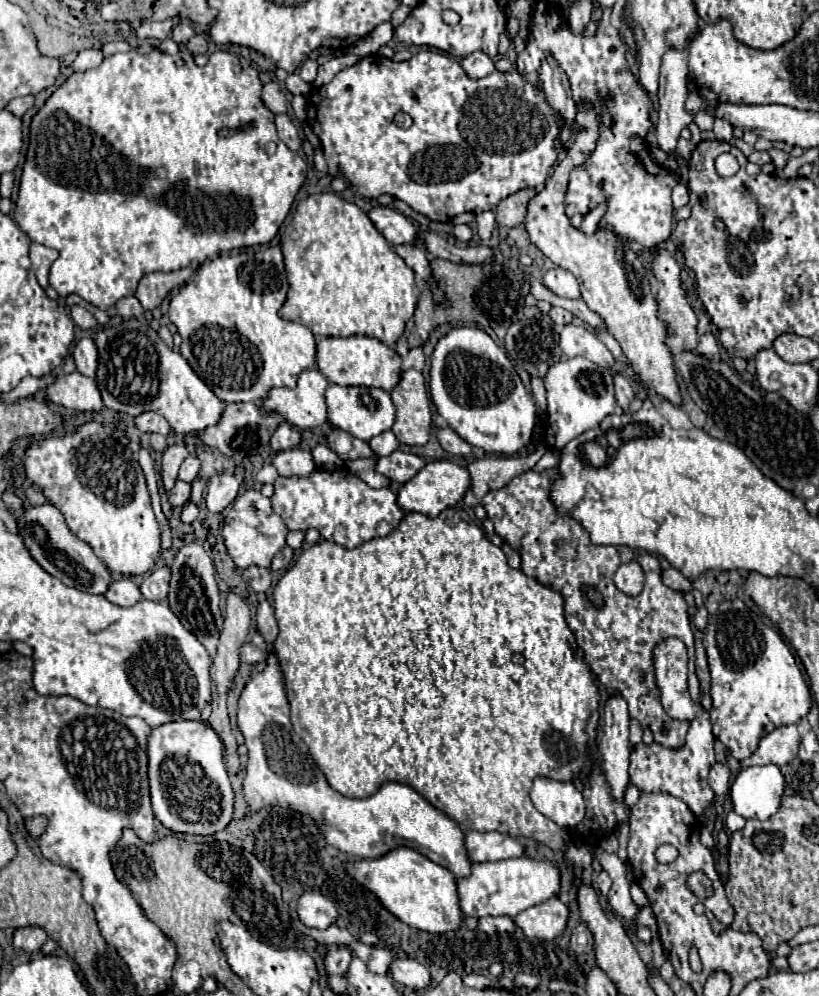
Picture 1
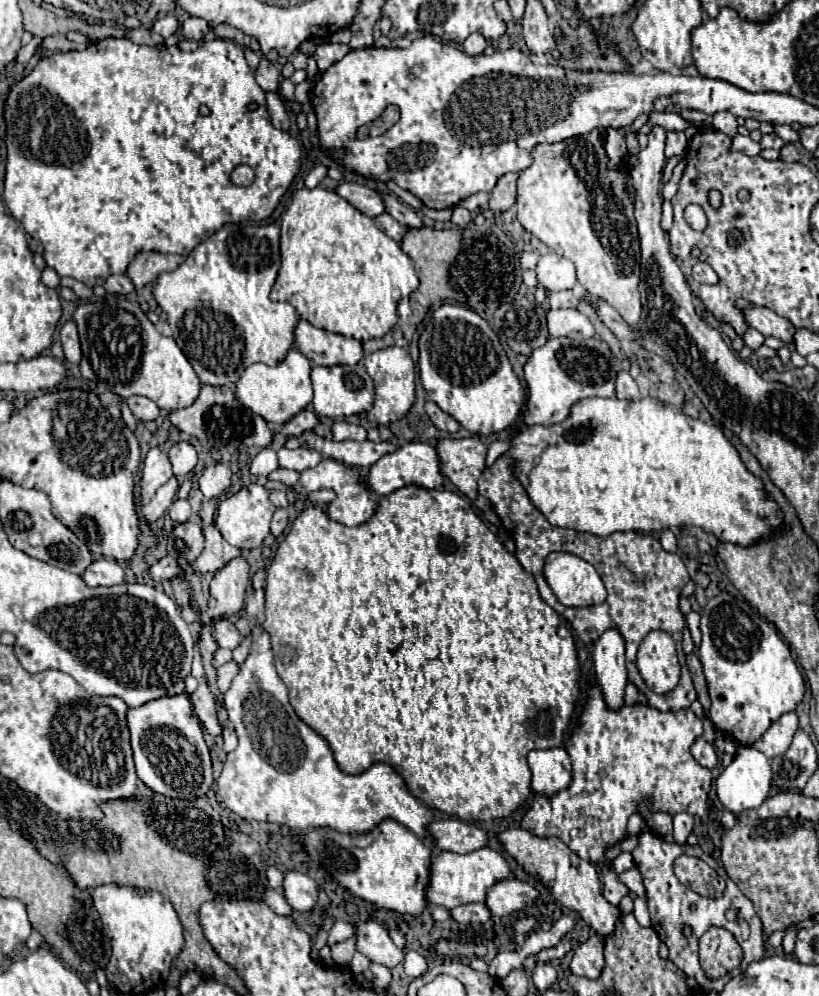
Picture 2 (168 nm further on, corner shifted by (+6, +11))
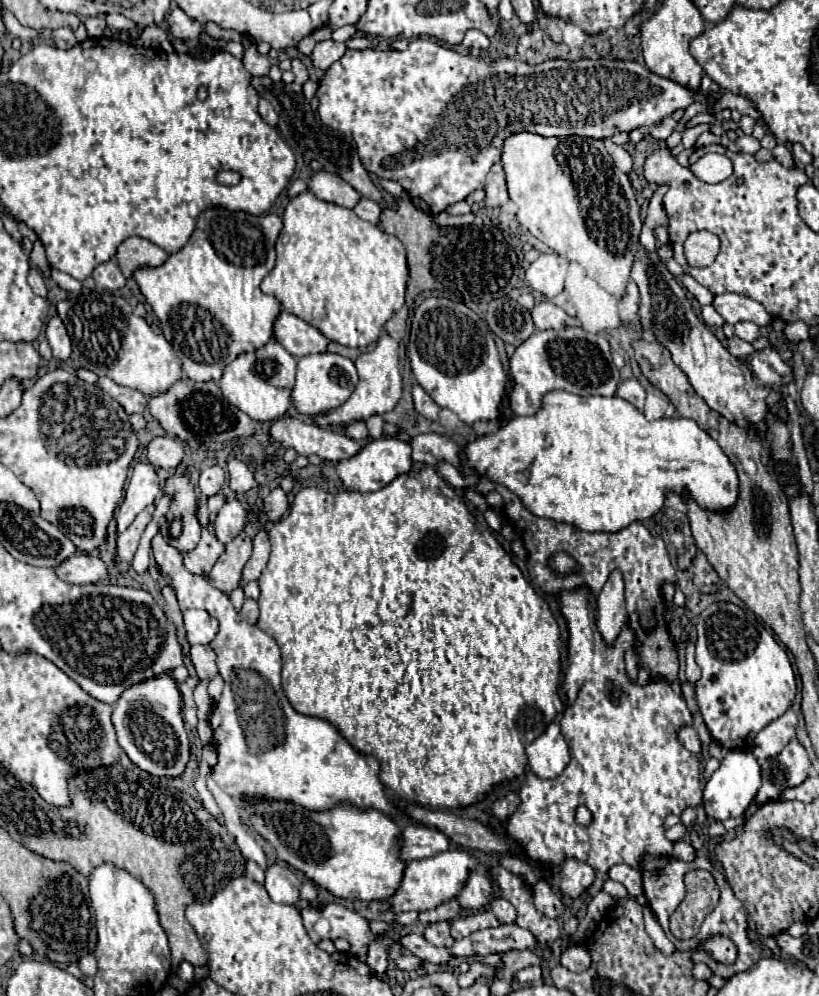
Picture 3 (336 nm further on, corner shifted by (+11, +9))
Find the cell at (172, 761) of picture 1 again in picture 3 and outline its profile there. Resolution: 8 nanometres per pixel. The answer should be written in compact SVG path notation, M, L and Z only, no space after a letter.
M169 674L129 686L117 700L111 722L117 732L119 746L133 764L145 768L153 776L179 776L189 760L189 738L181 718L181 694Z

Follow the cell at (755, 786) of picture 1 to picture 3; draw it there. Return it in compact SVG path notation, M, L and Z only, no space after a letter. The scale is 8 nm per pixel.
M729 750L727 756L721 760L721 766L713 772L713 776L705 784L703 808L709 818L719 822L727 818L737 818L749 808L759 786L761 786L761 768L755 756L749 750Z

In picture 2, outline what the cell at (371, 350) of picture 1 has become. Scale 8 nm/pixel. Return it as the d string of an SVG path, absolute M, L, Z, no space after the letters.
M306 320L298 322L294 336L294 346L298 346L298 350L314 366L354 366L364 360L362 342L358 342L356 338L316 328Z

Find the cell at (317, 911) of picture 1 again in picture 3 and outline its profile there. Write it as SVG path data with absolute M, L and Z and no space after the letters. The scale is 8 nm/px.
M271 864L265 872L265 888L275 902L297 904L301 880L285 864Z

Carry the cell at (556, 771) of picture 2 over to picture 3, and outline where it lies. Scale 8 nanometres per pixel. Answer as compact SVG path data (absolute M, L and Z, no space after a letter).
M551 722L545 732L535 738L527 748L529 768L541 778L557 778L571 760L569 746L559 730L559 724Z

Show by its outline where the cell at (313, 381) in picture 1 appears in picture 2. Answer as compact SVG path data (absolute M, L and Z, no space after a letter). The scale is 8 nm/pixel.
M292 348L286 360L274 368L266 364L248 366L242 378L236 382L236 398L254 414L262 416L266 422L284 424L312 402L310 370L312 370L310 360L298 348Z

